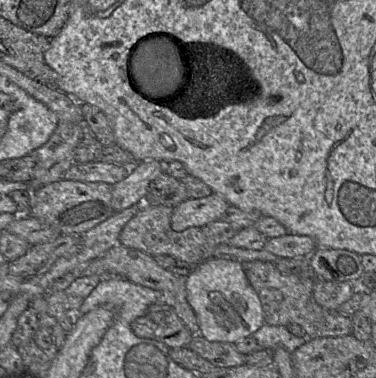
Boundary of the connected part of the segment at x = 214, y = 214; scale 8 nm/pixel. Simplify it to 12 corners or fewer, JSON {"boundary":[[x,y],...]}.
{"boundary":[[215,193],[173,207],[176,232],[221,220],[229,203]]}

